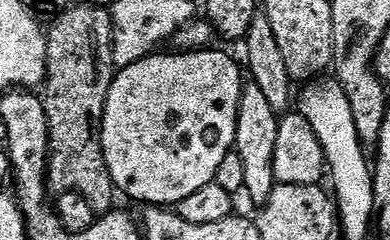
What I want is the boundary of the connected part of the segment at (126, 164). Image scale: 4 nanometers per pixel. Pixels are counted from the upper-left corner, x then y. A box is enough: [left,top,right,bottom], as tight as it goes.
[100,47,242,207]

